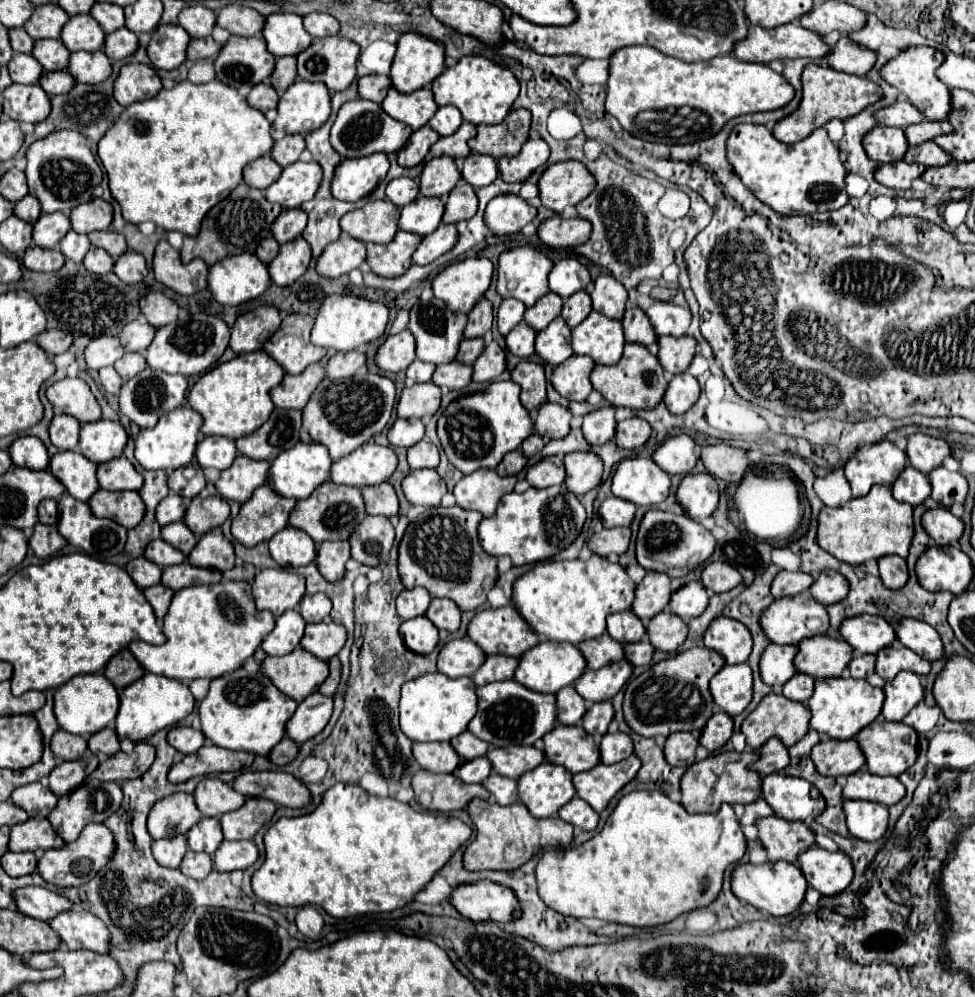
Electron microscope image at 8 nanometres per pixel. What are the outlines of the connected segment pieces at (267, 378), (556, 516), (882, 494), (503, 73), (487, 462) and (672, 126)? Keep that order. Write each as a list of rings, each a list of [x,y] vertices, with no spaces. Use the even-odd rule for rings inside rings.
[[[265,351],[241,353],[231,361],[219,363],[209,369],[189,391],[189,405],[203,415],[205,423],[201,427],[203,435],[223,435],[229,439],[239,439],[255,433],[273,413],[273,401],[269,391],[277,387],[285,377],[285,371],[275,363]]]
[[[553,485],[547,489],[529,487],[523,493],[507,493],[499,503],[497,513],[481,521],[479,543],[493,557],[509,555],[515,567],[539,563],[567,549],[579,537],[585,519],[585,507],[579,497],[565,489],[565,485]]]
[[[873,485],[871,493],[867,493],[865,497],[851,499],[847,505],[839,509],[825,507],[819,513],[817,543],[835,559],[849,565],[861,565],[869,559],[881,559],[885,555],[899,555],[907,559],[913,537],[913,507],[907,503],[899,503],[893,497],[891,487]]]
[[[467,55],[467,57],[461,57],[455,67],[447,67],[435,79],[433,95],[437,105],[457,107],[463,119],[473,125],[479,125],[479,123],[497,125],[507,117],[513,101],[519,95],[519,81],[507,67],[501,67],[481,55]]]
[[[493,381],[487,391],[483,393],[473,393],[473,395],[463,395],[457,401],[453,401],[439,417],[437,421],[437,435],[441,439],[441,445],[445,449],[447,459],[465,475],[477,471],[479,467],[485,469],[495,469],[499,465],[499,461],[509,453],[515,451],[527,435],[533,433],[533,419],[529,415],[529,411],[521,405],[519,401],[519,385],[515,385],[515,381]]]
[[[635,45],[617,49],[609,57],[605,109],[631,135],[653,143],[675,145],[713,137],[729,119],[743,113],[779,109],[793,95],[795,91],[783,75],[771,71],[767,65],[745,63],[733,55],[685,63],[657,49]]]

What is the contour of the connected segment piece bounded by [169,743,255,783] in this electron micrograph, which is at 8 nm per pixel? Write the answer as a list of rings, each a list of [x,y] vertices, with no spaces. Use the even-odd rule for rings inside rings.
[[[205,743],[197,753],[183,755],[169,771],[171,783],[185,783],[197,775],[223,773],[223,771],[243,771],[253,763],[251,753],[231,753],[229,749],[219,749],[217,745]]]

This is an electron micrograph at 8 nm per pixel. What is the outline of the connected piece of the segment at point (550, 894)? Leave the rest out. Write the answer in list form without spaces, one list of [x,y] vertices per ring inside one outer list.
[[[633,791],[619,799],[603,831],[593,839],[575,849],[547,849],[537,863],[535,875],[539,897],[561,915],[577,919],[595,917],[633,927],[655,927],[683,913],[711,905],[721,891],[725,869],[739,863],[745,853],[747,839],[729,803],[723,803],[717,815],[689,815],[681,803],[673,803],[665,793]]]

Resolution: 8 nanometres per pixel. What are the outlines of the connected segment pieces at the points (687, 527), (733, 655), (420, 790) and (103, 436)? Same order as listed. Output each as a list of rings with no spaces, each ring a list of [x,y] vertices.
[[[651,509],[645,513],[639,527],[637,561],[647,571],[657,571],[657,573],[665,573],[665,567],[693,571],[697,565],[701,565],[713,555],[715,545],[717,541],[713,539],[713,535],[705,527],[695,523],[689,515],[675,515],[675,513]]]
[[[717,617],[709,629],[705,631],[703,637],[705,647],[723,653],[727,665],[735,665],[735,663],[745,663],[747,657],[751,655],[753,649],[753,637],[749,633],[749,629],[735,621],[735,619],[727,619],[727,617]]]
[[[421,769],[413,781],[415,801],[427,811],[449,813],[465,809],[471,799],[491,799],[491,793],[483,785],[467,785],[455,775],[437,775]]]
[[[101,419],[97,423],[87,423],[81,427],[79,449],[89,461],[101,465],[121,457],[127,441],[129,437],[121,423]]]

